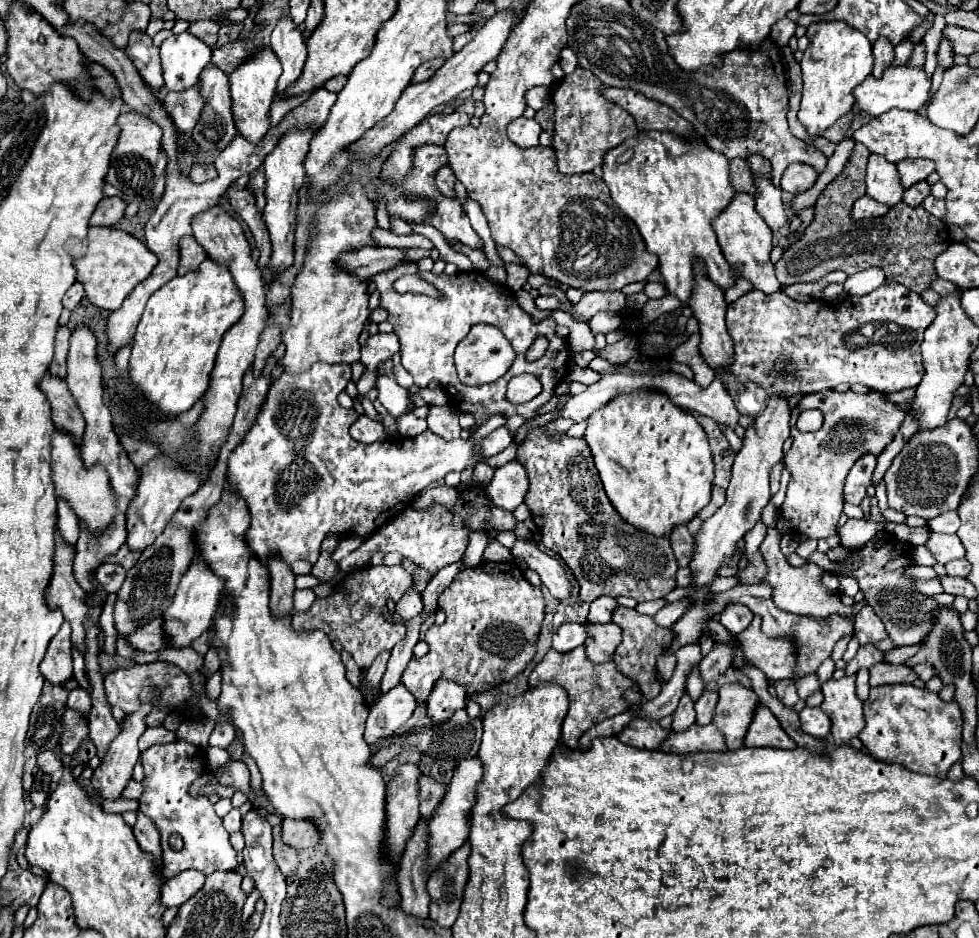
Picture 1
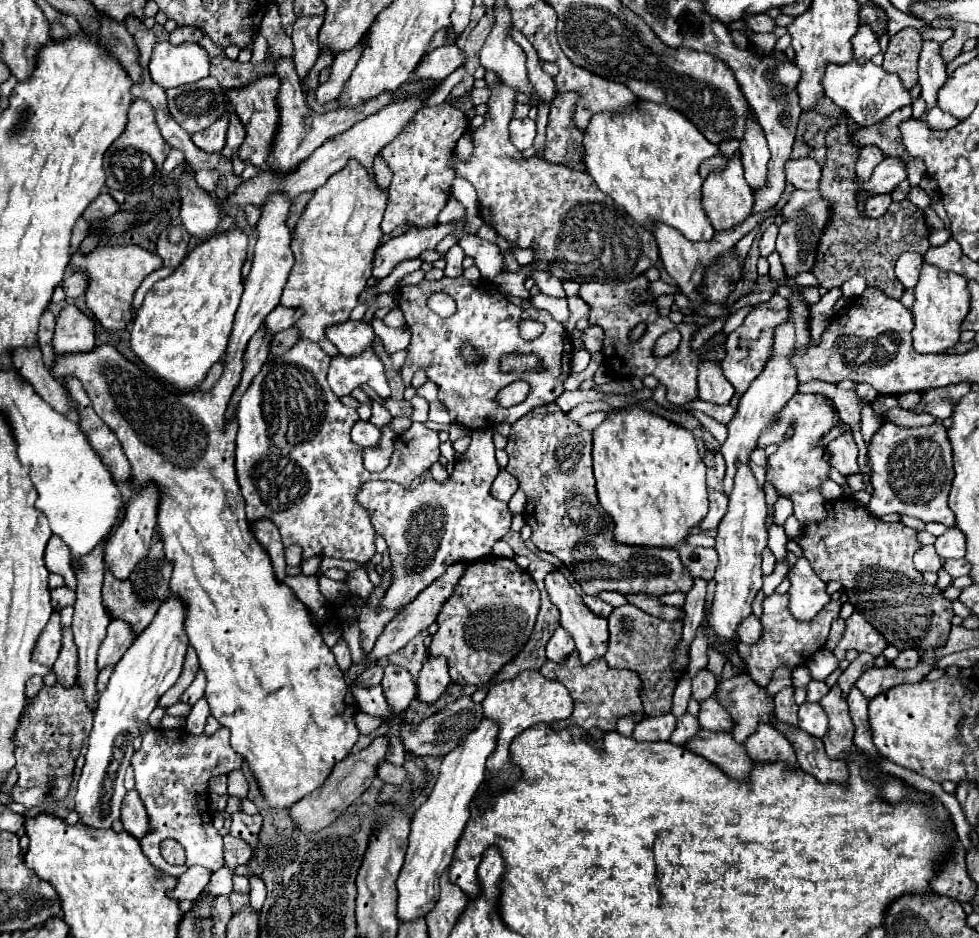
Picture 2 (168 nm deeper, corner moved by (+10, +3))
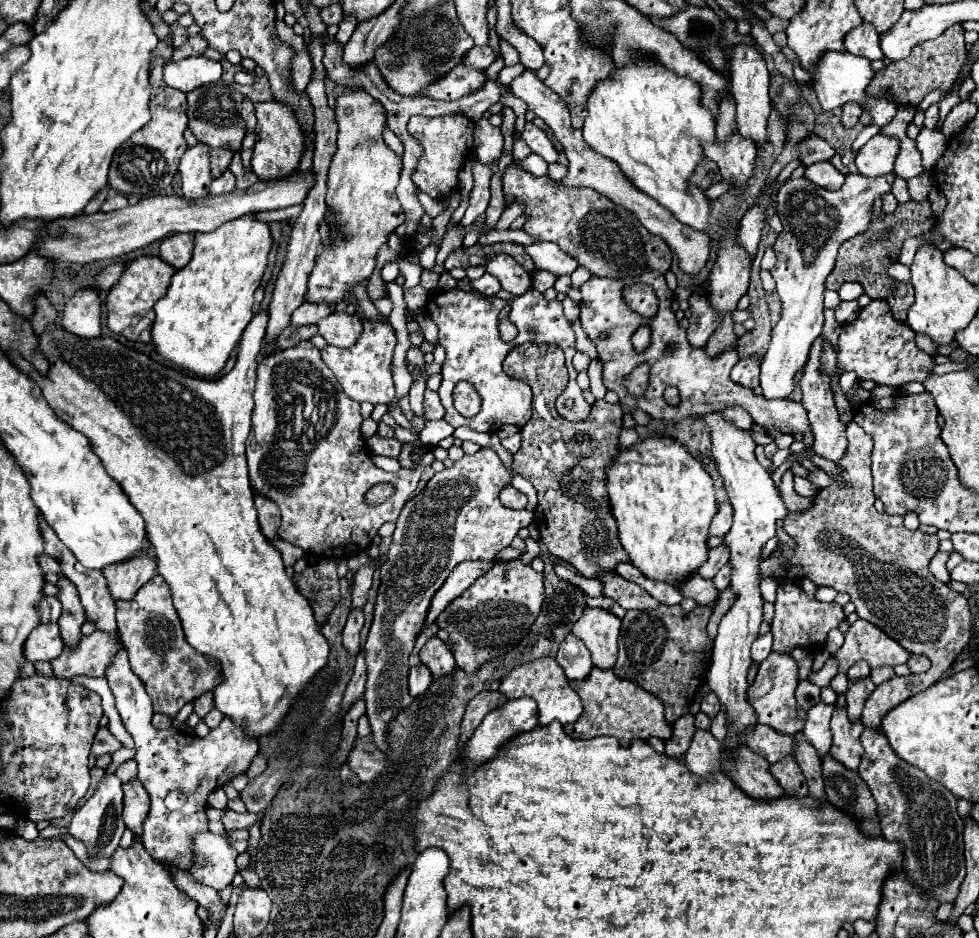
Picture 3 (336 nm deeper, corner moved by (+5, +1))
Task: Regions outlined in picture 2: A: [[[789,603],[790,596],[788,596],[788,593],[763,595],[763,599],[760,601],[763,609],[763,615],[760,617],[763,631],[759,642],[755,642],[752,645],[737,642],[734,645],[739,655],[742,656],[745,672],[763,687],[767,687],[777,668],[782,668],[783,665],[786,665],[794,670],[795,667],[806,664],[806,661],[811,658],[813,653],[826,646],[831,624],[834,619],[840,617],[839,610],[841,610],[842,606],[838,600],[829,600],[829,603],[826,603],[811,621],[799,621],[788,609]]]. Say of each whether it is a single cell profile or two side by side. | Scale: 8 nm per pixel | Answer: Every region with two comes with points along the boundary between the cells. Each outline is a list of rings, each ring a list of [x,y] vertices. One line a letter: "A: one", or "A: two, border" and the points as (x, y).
A: one

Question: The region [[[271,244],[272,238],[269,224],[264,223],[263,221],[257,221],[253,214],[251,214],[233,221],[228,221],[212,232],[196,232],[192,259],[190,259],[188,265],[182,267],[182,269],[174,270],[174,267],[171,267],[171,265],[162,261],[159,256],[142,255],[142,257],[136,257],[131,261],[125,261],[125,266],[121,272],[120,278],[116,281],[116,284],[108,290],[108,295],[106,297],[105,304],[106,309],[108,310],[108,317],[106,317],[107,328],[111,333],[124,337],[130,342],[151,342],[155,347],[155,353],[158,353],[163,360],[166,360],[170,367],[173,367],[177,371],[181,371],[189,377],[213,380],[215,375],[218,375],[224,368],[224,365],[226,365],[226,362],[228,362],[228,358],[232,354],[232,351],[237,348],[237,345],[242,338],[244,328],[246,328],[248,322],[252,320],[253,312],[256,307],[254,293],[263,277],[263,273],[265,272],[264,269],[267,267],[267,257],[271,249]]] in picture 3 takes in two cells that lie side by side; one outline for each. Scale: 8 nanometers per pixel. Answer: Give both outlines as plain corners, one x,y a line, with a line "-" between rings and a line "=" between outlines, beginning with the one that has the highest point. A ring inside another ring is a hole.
251,215
228,221
212,232
196,232
192,259
174,272
164,297
154,304
155,319
151,328
151,344
155,353
177,371
204,380
213,380
228,362
242,338
244,328
252,320
255,309
254,293
267,267
272,238
269,224
=
142,255
125,261
120,278
108,290
106,297
106,325
109,331
130,342
151,342
151,328
155,319
154,304
164,297
174,272
174,267
162,261
159,256

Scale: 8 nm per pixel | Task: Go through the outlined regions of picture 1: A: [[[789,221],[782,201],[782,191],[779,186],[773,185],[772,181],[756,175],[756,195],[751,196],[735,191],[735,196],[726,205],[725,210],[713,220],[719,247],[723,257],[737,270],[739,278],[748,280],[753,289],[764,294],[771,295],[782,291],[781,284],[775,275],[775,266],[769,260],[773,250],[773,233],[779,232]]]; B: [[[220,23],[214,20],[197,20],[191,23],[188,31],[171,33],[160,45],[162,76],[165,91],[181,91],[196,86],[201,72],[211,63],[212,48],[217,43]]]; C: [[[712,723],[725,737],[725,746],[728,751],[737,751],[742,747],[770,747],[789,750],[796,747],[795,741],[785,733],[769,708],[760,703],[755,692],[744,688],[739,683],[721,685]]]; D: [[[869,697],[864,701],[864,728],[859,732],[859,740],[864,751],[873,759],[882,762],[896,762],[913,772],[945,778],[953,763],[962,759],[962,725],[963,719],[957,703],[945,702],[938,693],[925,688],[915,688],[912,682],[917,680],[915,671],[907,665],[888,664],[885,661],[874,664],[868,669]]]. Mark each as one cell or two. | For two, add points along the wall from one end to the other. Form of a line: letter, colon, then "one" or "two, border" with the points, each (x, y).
A: two, border (754, 196), (754, 209), (772, 233)
B: two, border (187, 31), (199, 37), (211, 49)
C: two, border (759, 702), (754, 708), (751, 721), (744, 733), (744, 746)
D: two, border (911, 684), (888, 683), (870, 687)

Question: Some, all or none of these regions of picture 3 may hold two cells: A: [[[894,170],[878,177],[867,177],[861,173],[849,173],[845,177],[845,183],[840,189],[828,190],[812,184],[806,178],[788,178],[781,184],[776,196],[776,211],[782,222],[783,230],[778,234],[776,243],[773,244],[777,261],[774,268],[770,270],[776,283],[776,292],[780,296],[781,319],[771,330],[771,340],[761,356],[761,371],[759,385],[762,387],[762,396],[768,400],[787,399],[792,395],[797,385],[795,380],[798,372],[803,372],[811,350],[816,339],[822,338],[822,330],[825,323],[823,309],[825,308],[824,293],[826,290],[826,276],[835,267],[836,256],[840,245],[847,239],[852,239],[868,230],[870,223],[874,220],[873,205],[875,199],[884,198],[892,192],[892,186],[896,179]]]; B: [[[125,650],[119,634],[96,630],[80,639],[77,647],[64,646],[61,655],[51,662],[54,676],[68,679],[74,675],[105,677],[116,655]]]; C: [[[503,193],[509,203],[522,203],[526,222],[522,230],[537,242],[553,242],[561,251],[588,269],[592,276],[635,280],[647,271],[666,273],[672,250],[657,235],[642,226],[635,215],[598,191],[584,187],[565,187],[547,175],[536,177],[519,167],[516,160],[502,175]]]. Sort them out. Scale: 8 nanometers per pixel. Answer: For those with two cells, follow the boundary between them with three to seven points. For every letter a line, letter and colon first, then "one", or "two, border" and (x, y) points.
A: one
B: one
C: one

